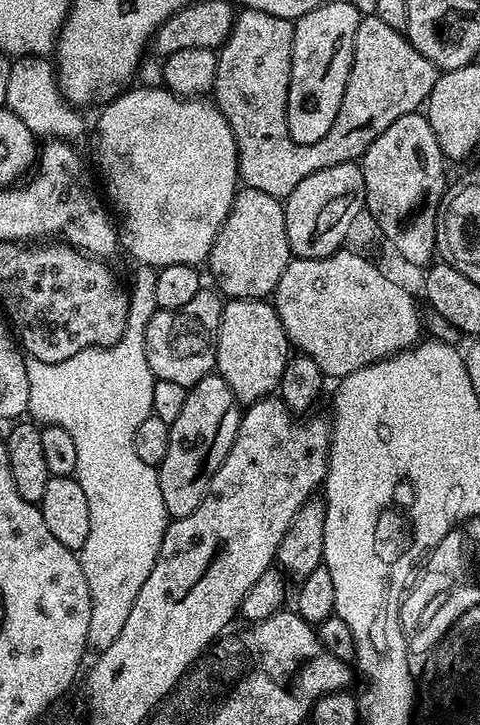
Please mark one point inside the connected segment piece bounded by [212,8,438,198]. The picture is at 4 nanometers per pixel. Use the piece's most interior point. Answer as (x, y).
(389, 79)

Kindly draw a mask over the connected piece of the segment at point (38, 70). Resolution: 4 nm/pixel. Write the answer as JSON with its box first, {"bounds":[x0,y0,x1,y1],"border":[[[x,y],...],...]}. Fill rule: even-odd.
{"bounds":[6,56,90,142],"border":[[[17,56],[12,60],[6,85],[6,106],[18,114],[38,138],[80,142],[76,140],[82,139],[84,131],[90,128],[89,121],[87,124],[80,113],[83,111],[62,94],[53,61],[43,56]]]}

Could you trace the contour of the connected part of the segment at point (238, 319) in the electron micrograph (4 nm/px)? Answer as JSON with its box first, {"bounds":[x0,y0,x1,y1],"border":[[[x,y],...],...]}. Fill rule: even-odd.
{"bounds":[215,299,290,405],"border":[[[267,299],[228,300],[221,307],[215,371],[234,390],[241,405],[271,397],[279,389],[289,355],[290,345],[282,318],[278,318],[276,307]]]}

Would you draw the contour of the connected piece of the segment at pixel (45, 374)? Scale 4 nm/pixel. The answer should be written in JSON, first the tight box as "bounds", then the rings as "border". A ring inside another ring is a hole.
{"bounds":[26,264,170,650],"border":[[[136,264],[134,270],[136,273],[132,276],[132,288],[130,284],[128,321],[118,342],[108,348],[87,348],[74,354],[74,358],[66,358],[66,362],[29,359],[26,366],[26,378],[30,382],[27,415],[41,425],[62,426],[62,430],[74,437],[78,449],[78,466],[74,475],[86,494],[86,502],[90,502],[90,534],[78,555],[82,574],[86,574],[86,586],[90,586],[92,605],[88,647],[92,650],[114,646],[118,634],[122,634],[122,626],[126,626],[134,598],[138,598],[142,582],[146,582],[146,578],[150,578],[150,570],[154,570],[162,538],[170,523],[166,502],[162,502],[159,471],[134,454],[134,430],[138,430],[138,426],[142,426],[142,422],[152,415],[157,379],[150,370],[150,362],[146,362],[146,326],[158,310],[158,297],[154,294],[158,283],[157,269],[148,264]]]}

